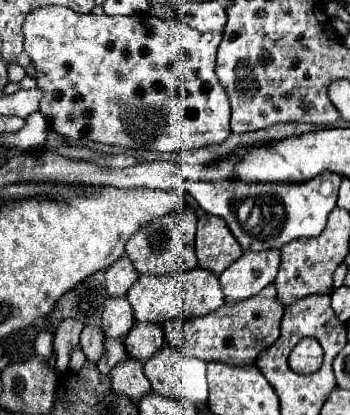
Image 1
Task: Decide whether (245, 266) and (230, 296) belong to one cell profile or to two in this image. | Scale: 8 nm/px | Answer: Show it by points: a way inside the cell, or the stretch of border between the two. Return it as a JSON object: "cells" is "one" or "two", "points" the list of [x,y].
{"cells":"one","points":[[239,282]]}

